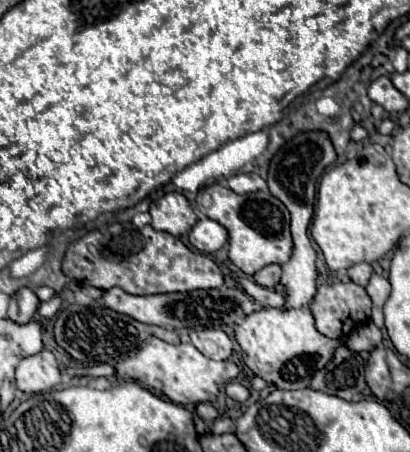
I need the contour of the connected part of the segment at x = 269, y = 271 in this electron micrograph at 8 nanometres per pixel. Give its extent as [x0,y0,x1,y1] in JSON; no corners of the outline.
[253,264,277,288]

